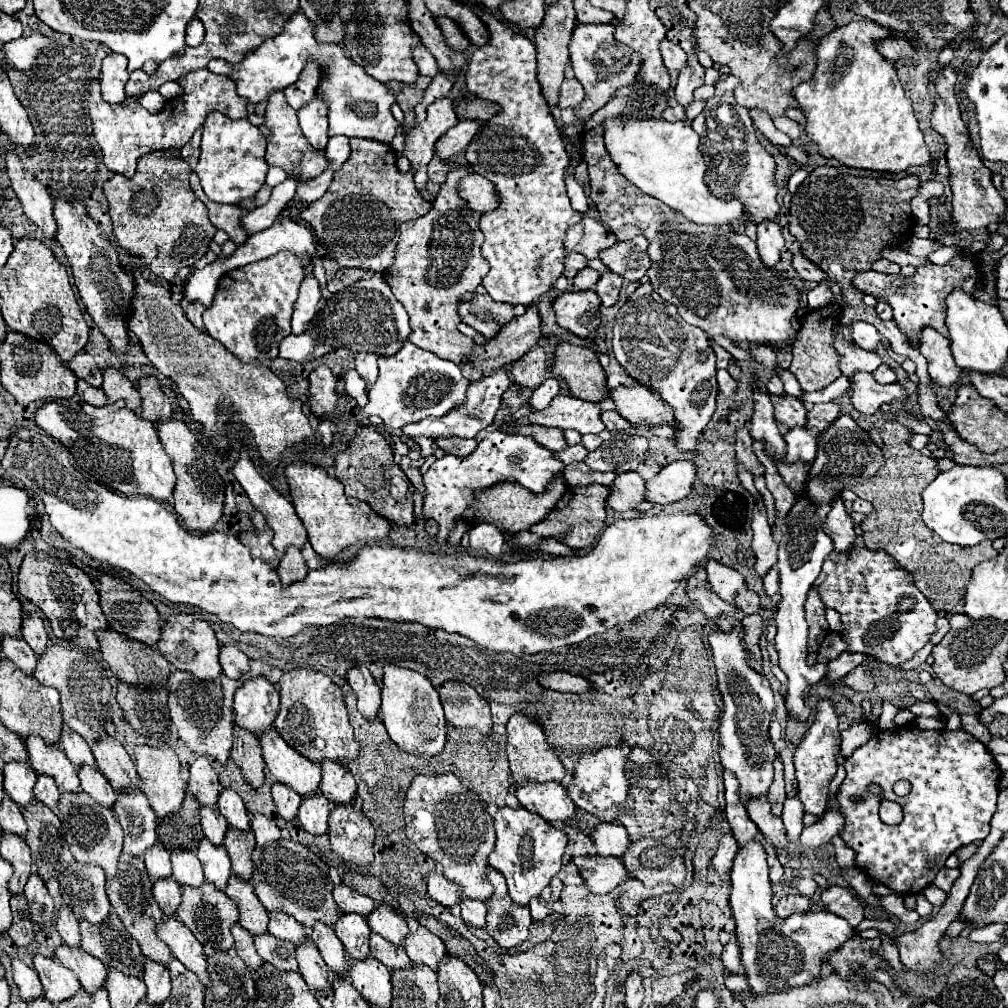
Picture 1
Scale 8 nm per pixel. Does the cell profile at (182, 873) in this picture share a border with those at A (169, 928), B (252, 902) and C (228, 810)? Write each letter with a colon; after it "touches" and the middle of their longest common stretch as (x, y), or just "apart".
A: apart
B: apart
C: apart

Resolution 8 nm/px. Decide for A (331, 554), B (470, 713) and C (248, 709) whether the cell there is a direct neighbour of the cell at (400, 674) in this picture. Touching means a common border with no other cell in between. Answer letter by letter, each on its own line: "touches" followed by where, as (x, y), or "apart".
A: apart
B: touches (442, 706)
C: apart

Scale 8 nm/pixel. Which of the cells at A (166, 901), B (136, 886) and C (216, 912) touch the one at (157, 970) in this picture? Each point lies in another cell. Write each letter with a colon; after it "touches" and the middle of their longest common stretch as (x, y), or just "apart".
A: apart
B: touches (156, 962)
C: apart

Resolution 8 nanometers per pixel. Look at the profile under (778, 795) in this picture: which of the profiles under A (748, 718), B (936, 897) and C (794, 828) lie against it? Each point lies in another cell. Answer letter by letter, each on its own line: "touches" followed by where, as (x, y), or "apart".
A: touches (773, 776)
B: apart
C: touches (782, 806)

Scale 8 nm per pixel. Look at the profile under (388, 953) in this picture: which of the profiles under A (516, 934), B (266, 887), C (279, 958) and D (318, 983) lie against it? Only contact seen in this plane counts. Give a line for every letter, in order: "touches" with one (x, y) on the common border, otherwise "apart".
A: apart
B: apart
C: apart
D: apart

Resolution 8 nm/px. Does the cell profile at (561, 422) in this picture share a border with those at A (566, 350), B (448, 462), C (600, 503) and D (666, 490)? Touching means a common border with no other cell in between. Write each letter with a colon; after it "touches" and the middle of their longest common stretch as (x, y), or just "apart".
A: touches (584, 399)
B: touches (504, 431)
C: apart
D: apart

